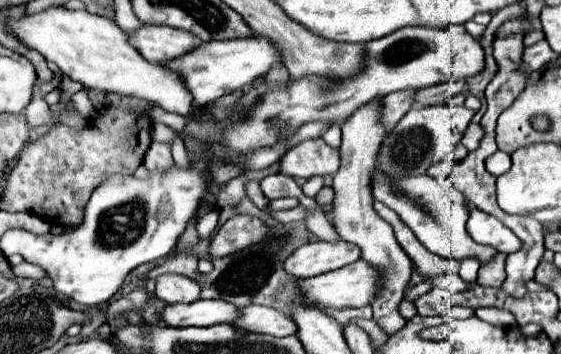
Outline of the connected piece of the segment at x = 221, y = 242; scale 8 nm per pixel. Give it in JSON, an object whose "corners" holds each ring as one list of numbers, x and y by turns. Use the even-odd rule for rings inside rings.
{"corners":[[236,214,226,220,210,240,210,258,224,258,254,244,260,244,270,228,256,216]]}

